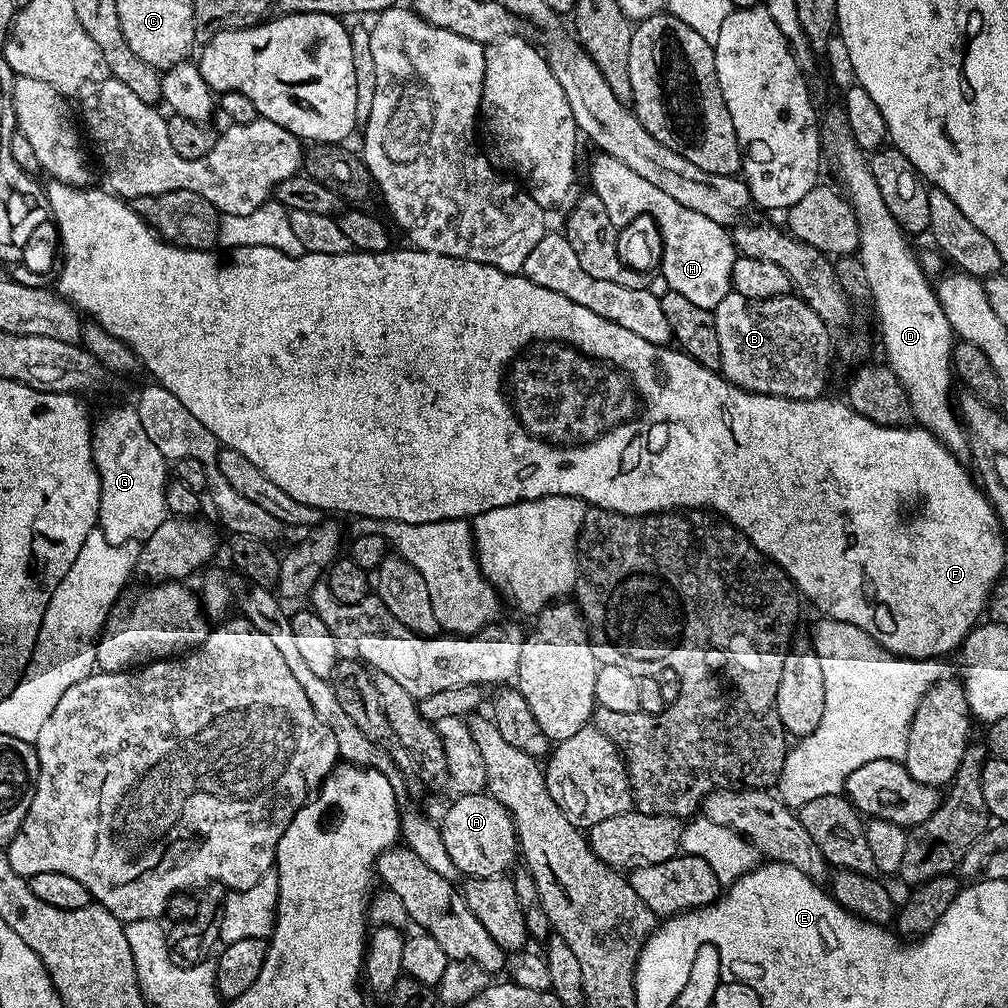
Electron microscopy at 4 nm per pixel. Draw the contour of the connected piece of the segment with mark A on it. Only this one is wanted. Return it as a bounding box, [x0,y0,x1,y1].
[439,792,518,878]

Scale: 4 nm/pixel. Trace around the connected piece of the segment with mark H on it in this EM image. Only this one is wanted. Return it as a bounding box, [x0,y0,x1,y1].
[590,153,738,310]

